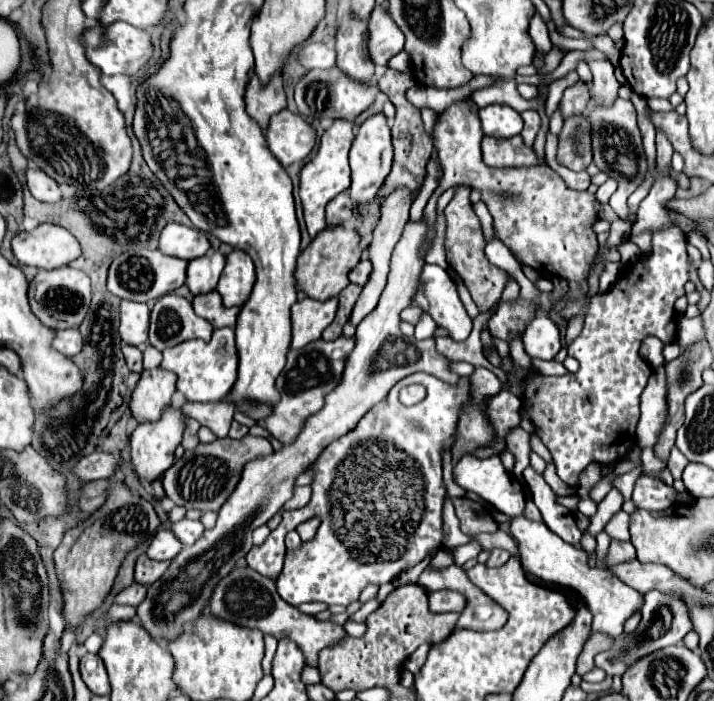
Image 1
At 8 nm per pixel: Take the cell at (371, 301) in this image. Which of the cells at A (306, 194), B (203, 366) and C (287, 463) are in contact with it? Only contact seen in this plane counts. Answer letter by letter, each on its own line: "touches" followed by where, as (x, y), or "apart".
A: apart
B: apart
C: touches (387, 275)

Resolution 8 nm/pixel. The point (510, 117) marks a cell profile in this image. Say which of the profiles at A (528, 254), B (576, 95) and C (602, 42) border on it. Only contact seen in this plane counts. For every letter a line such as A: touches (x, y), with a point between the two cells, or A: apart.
A: touches (480, 124)
B: apart
C: apart

